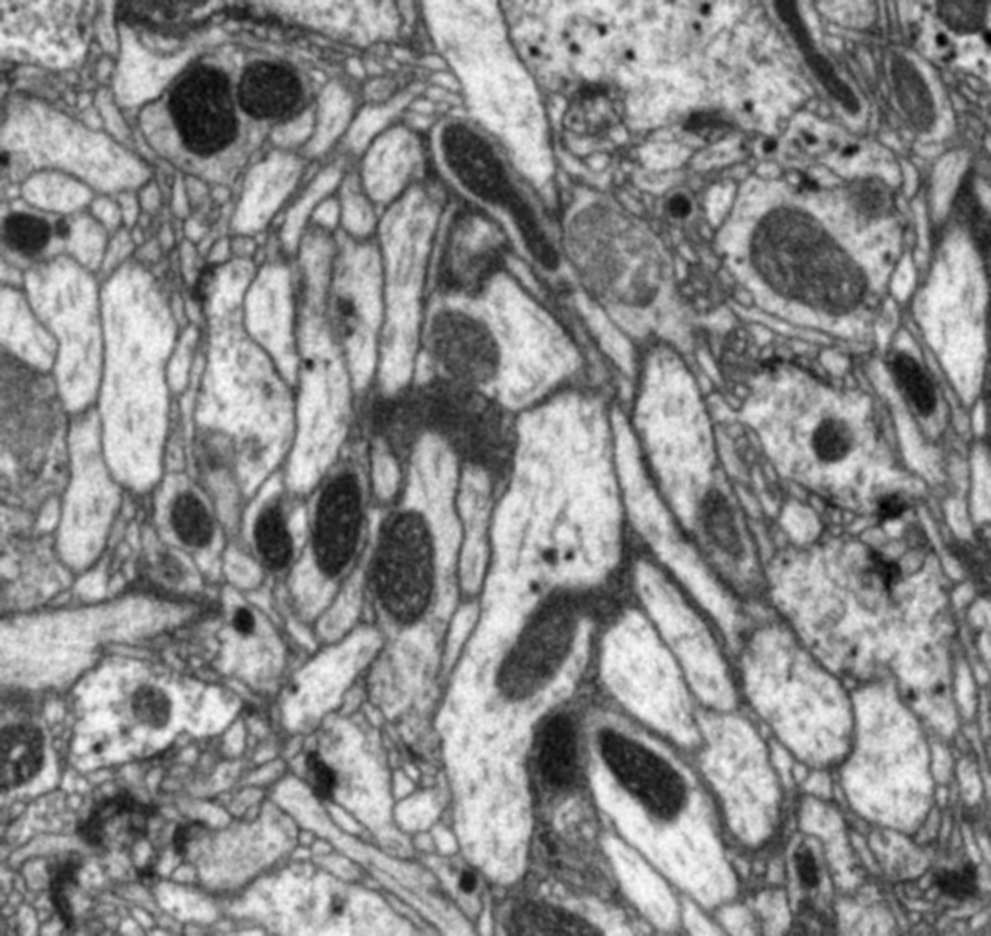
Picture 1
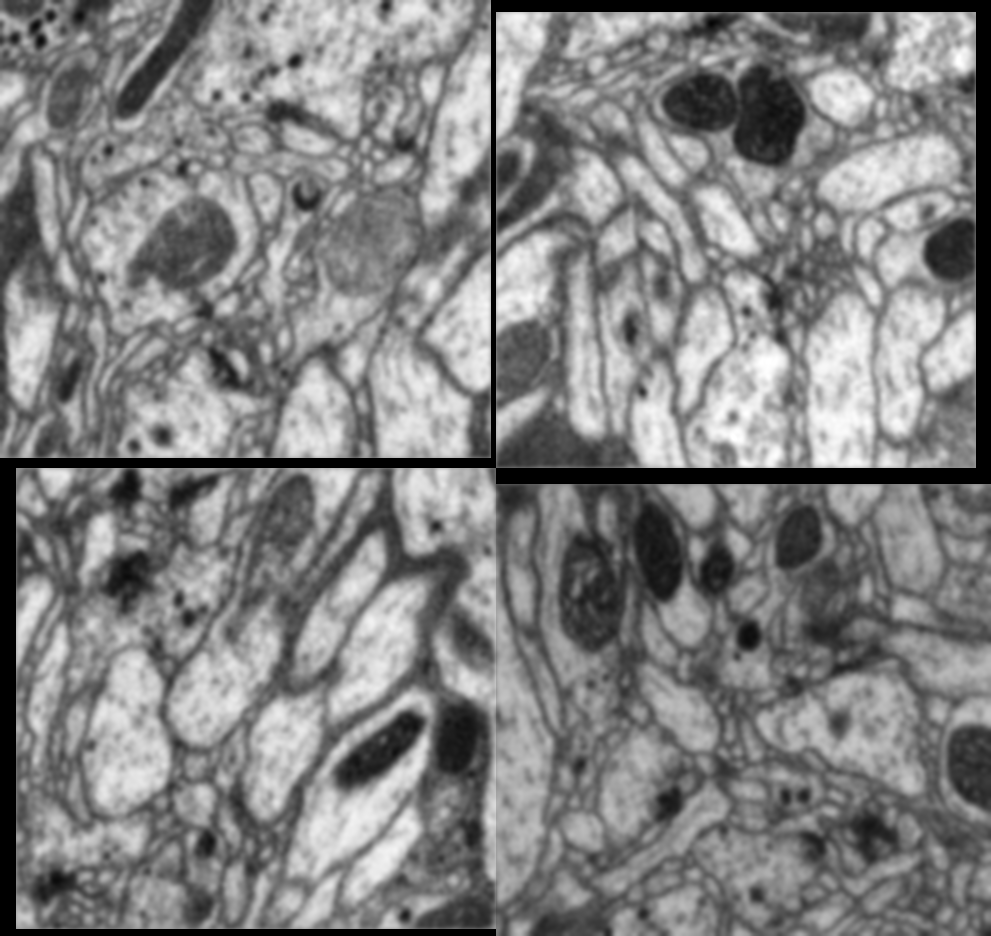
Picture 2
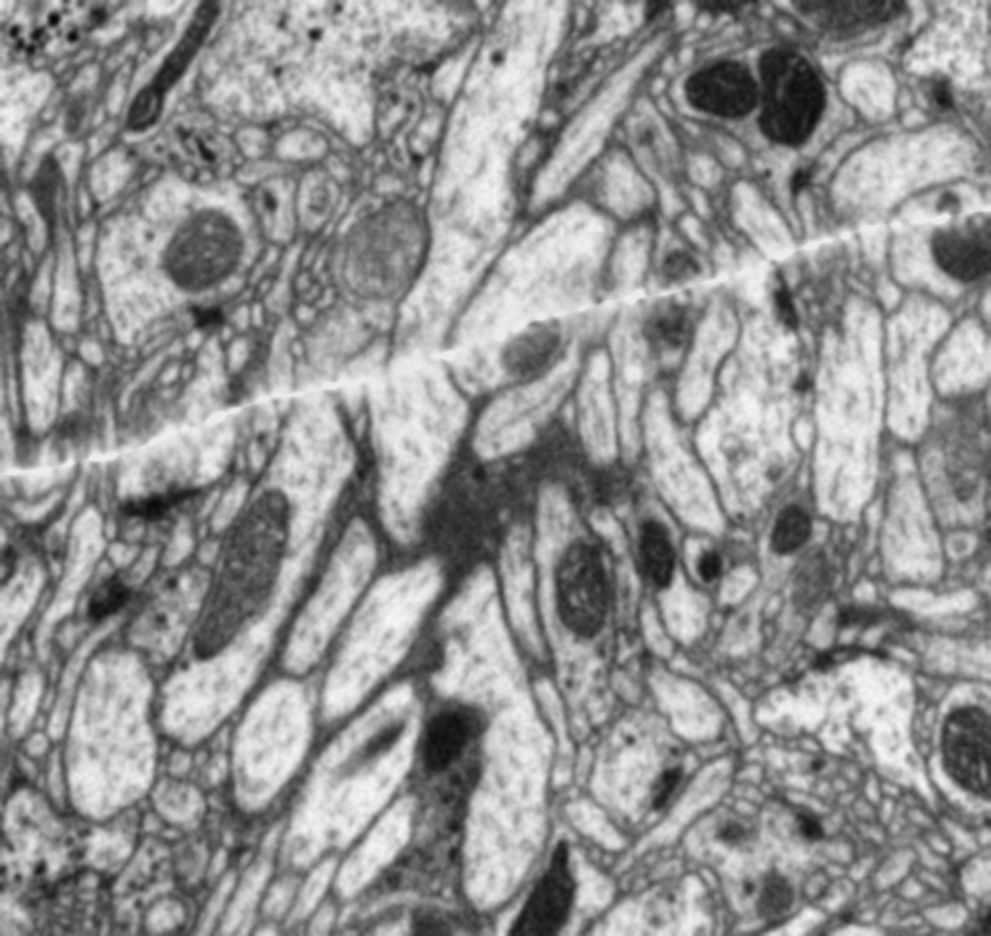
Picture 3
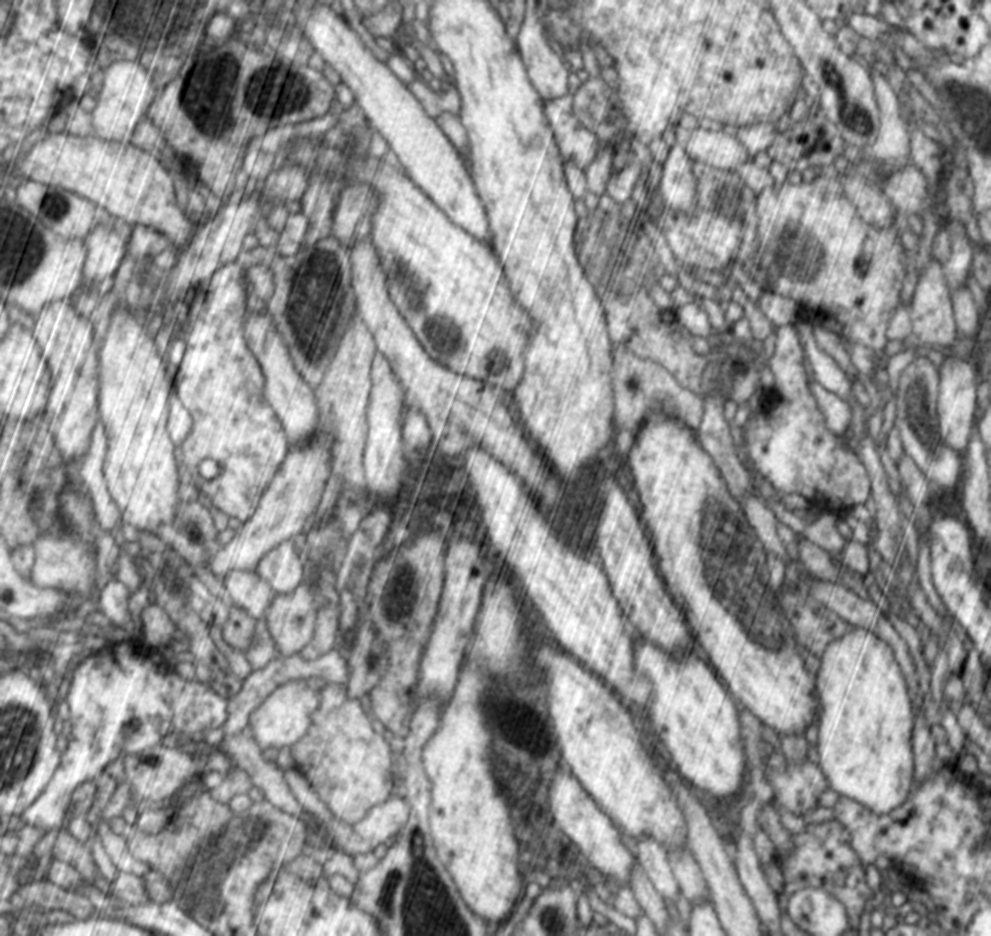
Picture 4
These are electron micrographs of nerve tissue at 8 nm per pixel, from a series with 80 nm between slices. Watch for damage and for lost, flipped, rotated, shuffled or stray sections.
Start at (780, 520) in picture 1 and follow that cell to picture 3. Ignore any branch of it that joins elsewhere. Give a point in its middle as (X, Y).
(182, 543)

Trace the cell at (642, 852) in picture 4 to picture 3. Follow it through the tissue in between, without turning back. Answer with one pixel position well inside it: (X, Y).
(315, 886)

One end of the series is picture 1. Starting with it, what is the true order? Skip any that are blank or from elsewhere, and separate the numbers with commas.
1, 2, 3, 4

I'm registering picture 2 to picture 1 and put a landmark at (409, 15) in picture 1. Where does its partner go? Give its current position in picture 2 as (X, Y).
(566, 27)

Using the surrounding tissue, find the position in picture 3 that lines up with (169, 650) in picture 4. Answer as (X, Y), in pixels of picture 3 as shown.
(813, 652)

